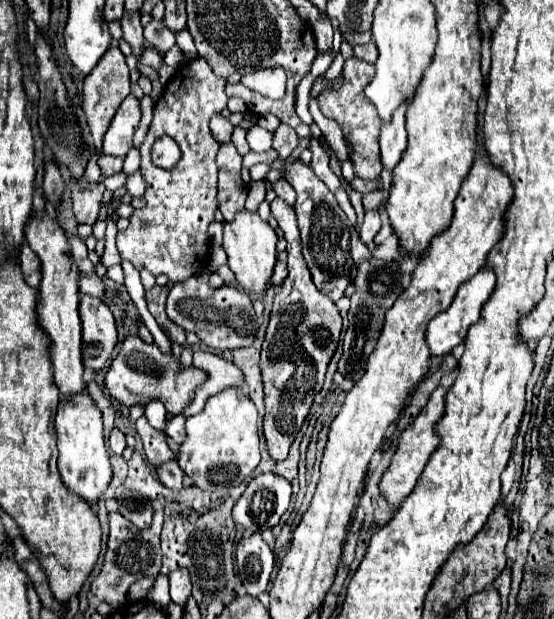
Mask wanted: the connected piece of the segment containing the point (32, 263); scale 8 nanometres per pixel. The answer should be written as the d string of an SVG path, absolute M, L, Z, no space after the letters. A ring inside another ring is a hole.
M23 243L21 249L19 249L19 261L21 261L21 269L23 269L25 281L27 281L33 289L39 289L39 283L41 283L41 261L39 261L39 257L31 251L31 247L29 247L27 243Z

